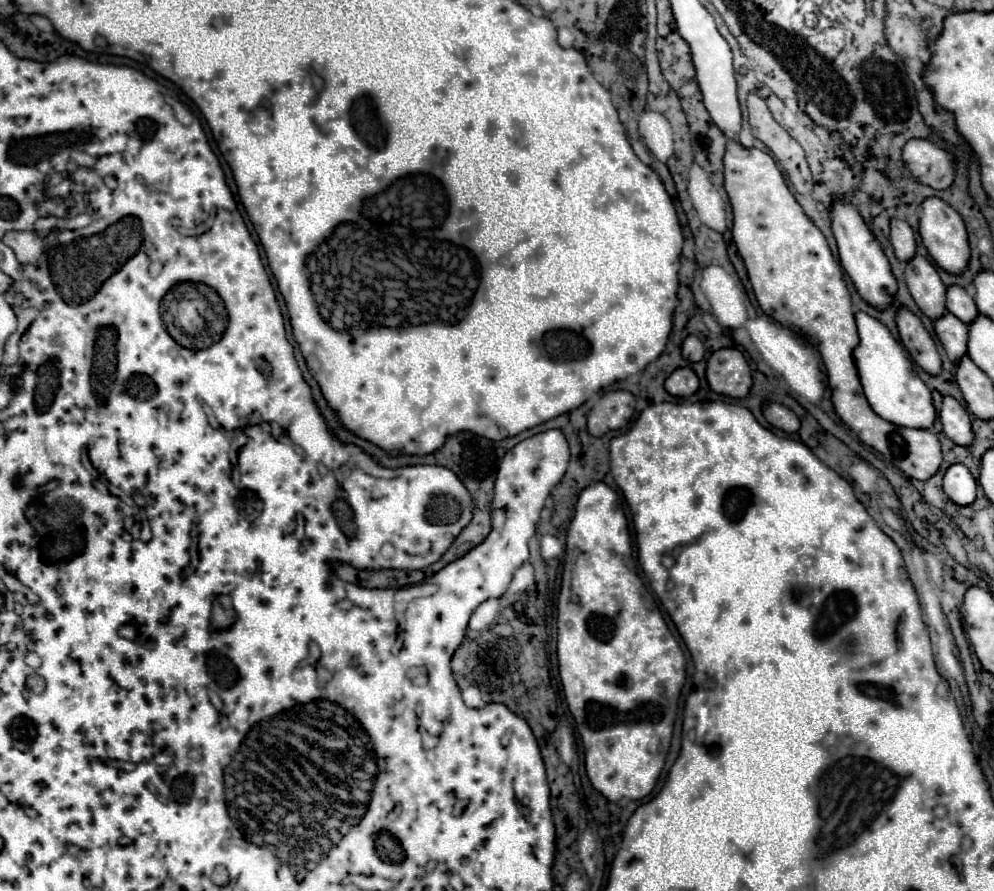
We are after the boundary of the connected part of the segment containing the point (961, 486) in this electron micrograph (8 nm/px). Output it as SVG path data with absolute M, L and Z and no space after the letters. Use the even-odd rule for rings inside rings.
M952 465L944 475L944 491L956 505L970 505L976 499L976 479L964 465Z

